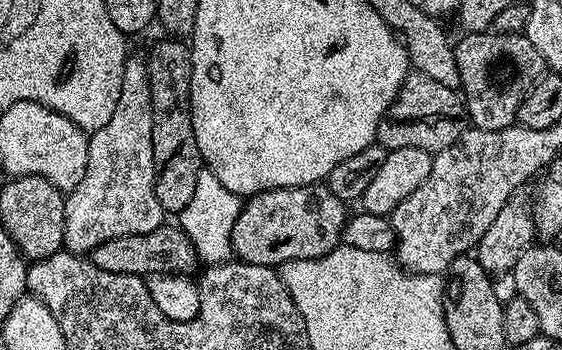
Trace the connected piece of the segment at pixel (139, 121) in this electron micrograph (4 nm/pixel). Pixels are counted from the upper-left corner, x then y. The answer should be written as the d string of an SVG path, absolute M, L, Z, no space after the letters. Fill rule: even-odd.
M126 58L123 85L111 121L89 135L89 156L83 181L65 200L65 247L74 253L91 253L105 241L151 233L166 222L167 212L155 197L155 161L151 141L151 77L144 58Z

